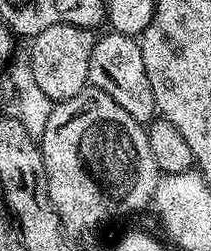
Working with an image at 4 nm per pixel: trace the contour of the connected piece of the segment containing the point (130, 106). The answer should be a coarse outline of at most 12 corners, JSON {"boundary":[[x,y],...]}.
{"boundary":[[129,34],[96,37],[90,85],[133,120],[156,117],[155,97]]}

